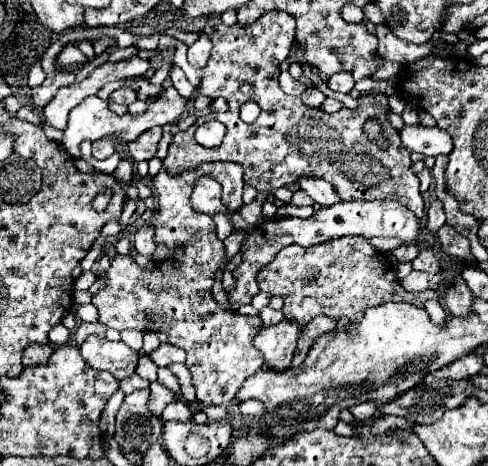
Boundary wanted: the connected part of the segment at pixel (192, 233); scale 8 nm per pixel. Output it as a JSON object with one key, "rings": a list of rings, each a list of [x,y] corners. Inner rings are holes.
{"rings":[[[204,163],[196,171],[184,171],[178,177],[170,177],[164,169],[154,177],[158,195],[158,213],[154,217],[156,233],[154,243],[168,247],[168,257],[154,265],[154,269],[140,268],[131,255],[116,255],[104,279],[106,289],[98,291],[92,303],[98,309],[98,323],[112,329],[136,329],[136,331],[162,331],[174,341],[170,345],[186,351],[186,365],[192,373],[192,385],[196,399],[204,405],[224,405],[234,399],[240,385],[262,367],[260,351],[252,339],[262,329],[260,317],[226,313],[212,299],[214,275],[220,261],[226,257],[222,241],[216,237],[216,225],[212,217],[204,217],[190,205],[194,183],[200,177],[214,177],[222,185],[222,201],[231,210],[242,205],[244,181],[242,167],[236,163]],[[182,247],[184,255],[174,259],[174,251]]]}

